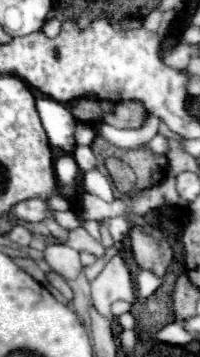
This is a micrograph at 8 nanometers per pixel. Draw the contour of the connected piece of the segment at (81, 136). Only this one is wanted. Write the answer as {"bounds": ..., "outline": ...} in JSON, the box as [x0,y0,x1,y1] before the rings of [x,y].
{"bounds":[74,122,96,146],"outline":[[[78,122],[76,132],[74,132],[74,138],[76,138],[78,146],[80,146],[80,144],[90,146],[92,140],[96,138],[96,130],[94,130],[94,126],[90,126],[90,124],[86,124],[86,122]]]}

